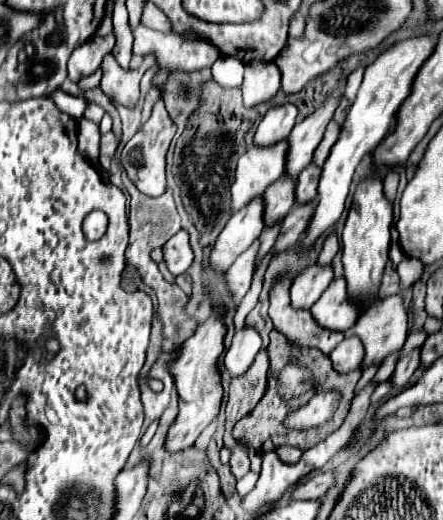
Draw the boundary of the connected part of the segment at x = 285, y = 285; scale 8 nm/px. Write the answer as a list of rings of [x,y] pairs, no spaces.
[[[291,275],[279,277],[271,283],[269,291],[269,317],[277,331],[287,335],[295,345],[307,345],[331,353],[345,335],[339,331],[329,331],[317,325],[309,311],[295,311],[289,303],[289,287],[293,283]]]

